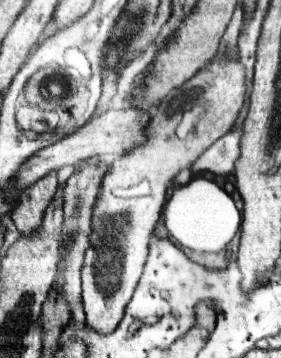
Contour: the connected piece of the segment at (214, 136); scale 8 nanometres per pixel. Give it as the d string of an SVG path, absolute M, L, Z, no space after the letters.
M226 50L222 56L214 56L208 72L212 86L204 86L204 98L208 100L206 114L184 140L176 136L180 116L174 110L172 100L166 98L150 118L146 130L148 142L132 148L120 160L114 160L110 170L104 174L100 194L92 206L92 232L88 236L90 248L84 254L82 266L82 302L86 324L98 332L112 332L124 316L124 308L132 298L146 264L148 242L154 234L156 222L160 220L168 184L178 172L190 168L206 148L210 148L234 126L238 112L244 106L246 76L238 52Z

